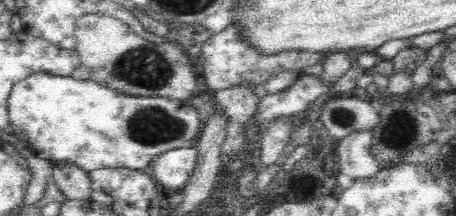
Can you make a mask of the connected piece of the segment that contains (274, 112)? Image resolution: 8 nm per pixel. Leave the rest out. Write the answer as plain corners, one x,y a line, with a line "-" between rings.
301,74
296,81
284,91
264,95
252,114
252,120
258,127
268,124
274,119
293,117
305,110
322,94
328,93
328,85
322,77

